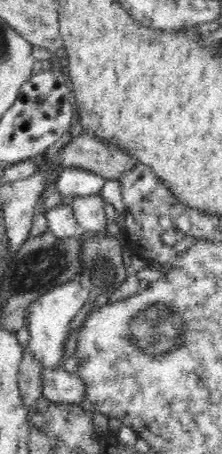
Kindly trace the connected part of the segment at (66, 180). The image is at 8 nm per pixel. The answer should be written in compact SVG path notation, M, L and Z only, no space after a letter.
M64 169L56 181L56 189L61 197L84 197L101 193L106 179L84 169Z

